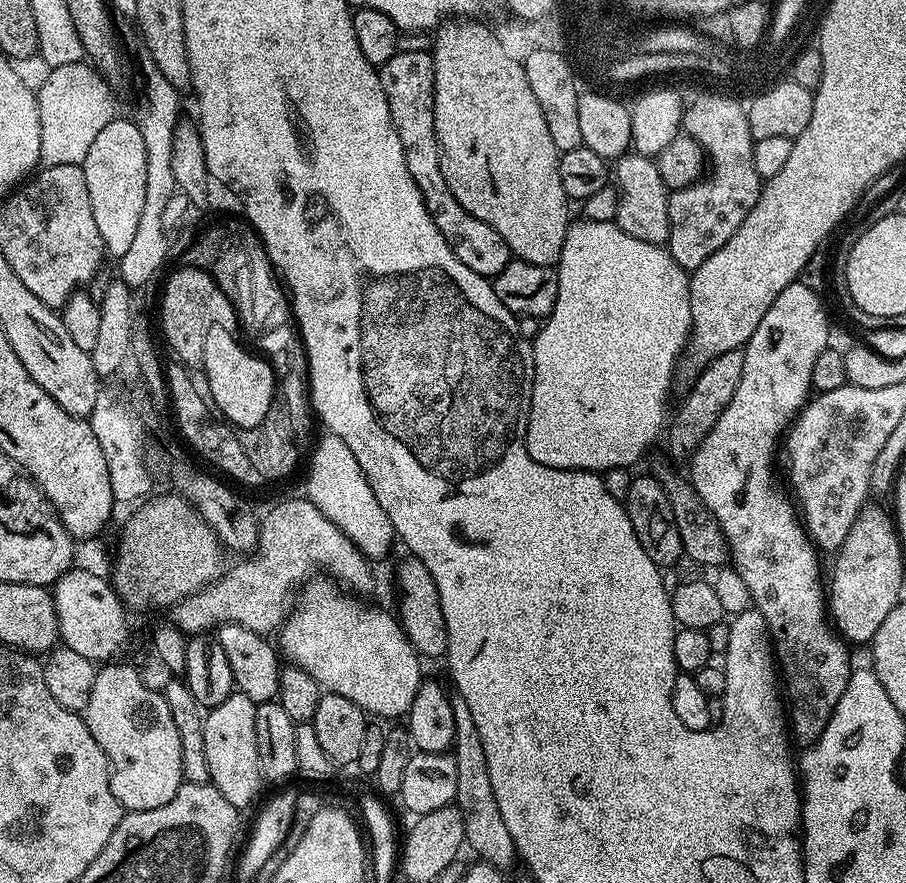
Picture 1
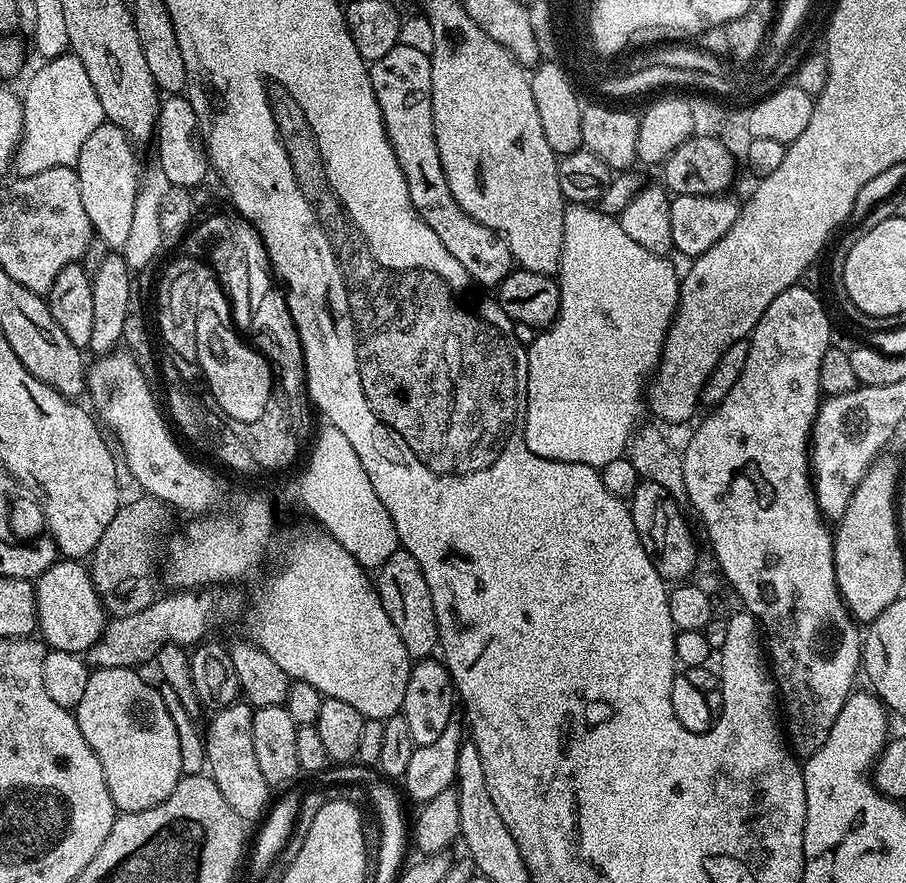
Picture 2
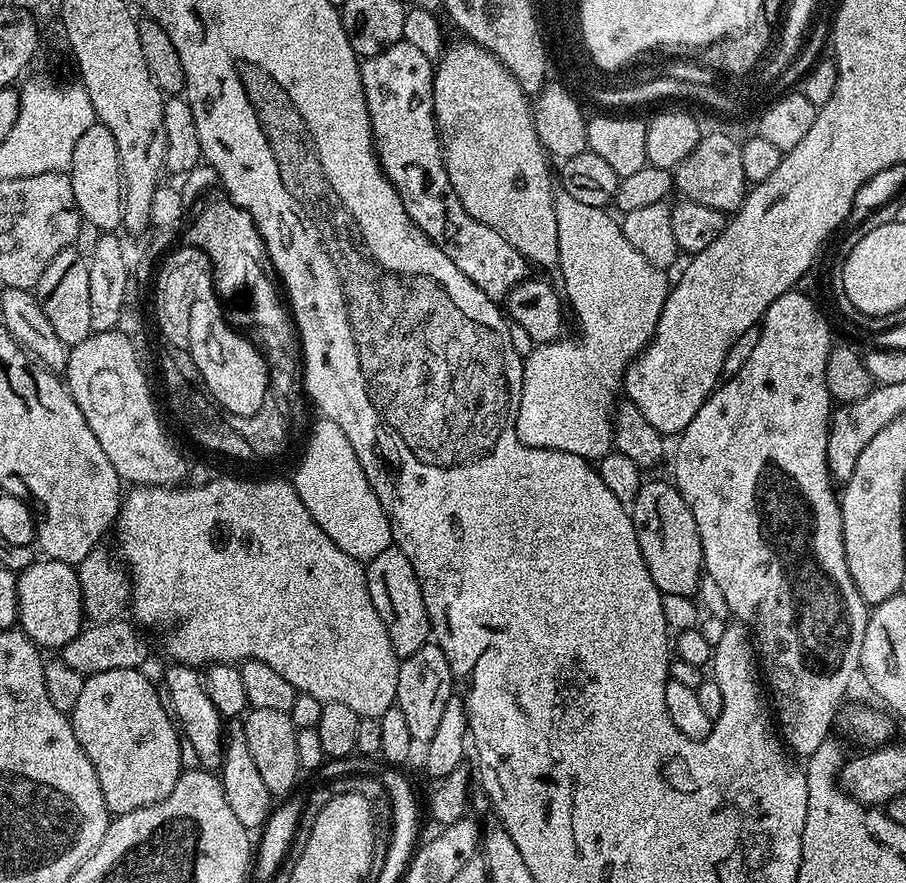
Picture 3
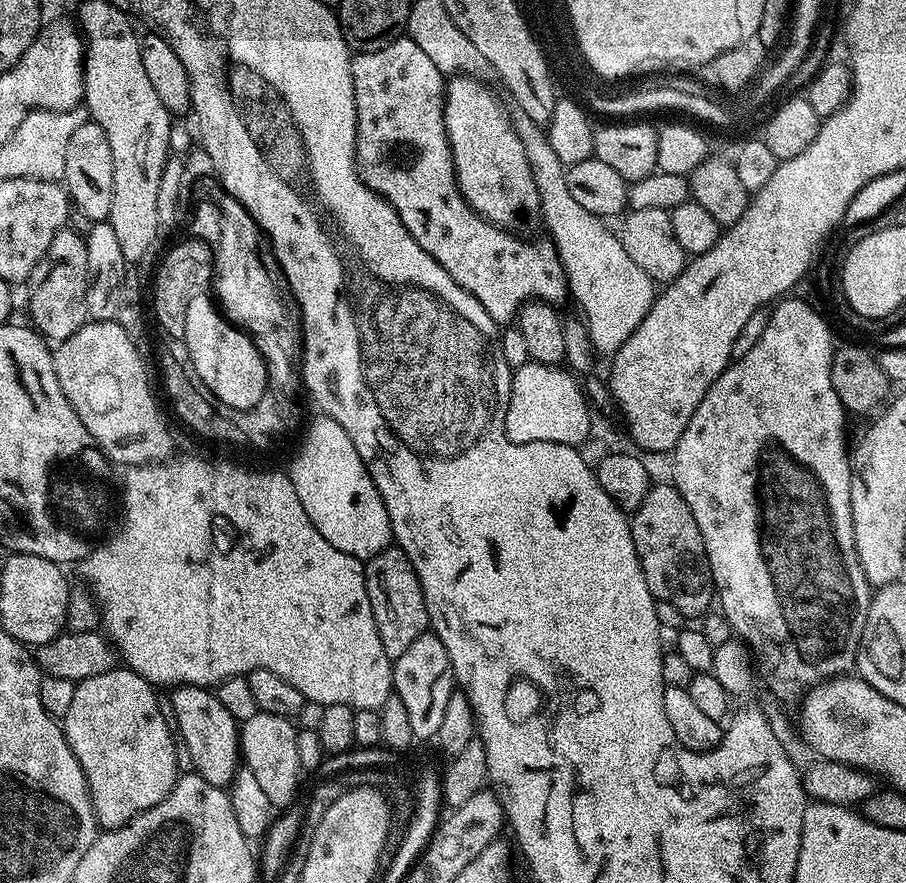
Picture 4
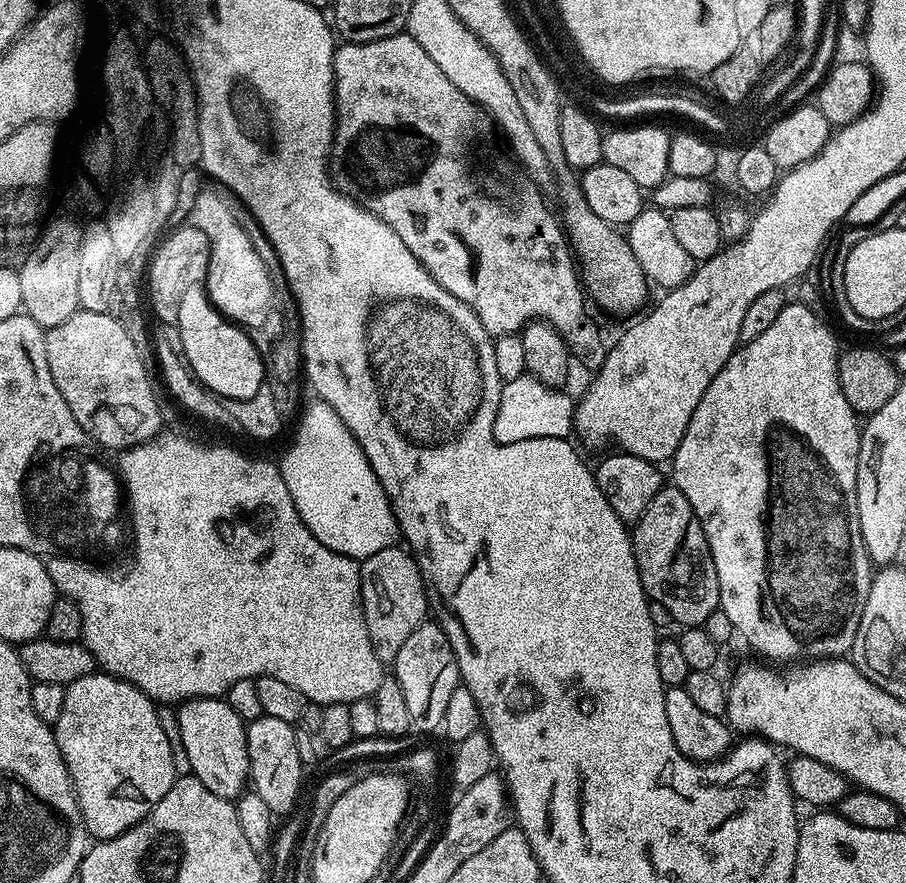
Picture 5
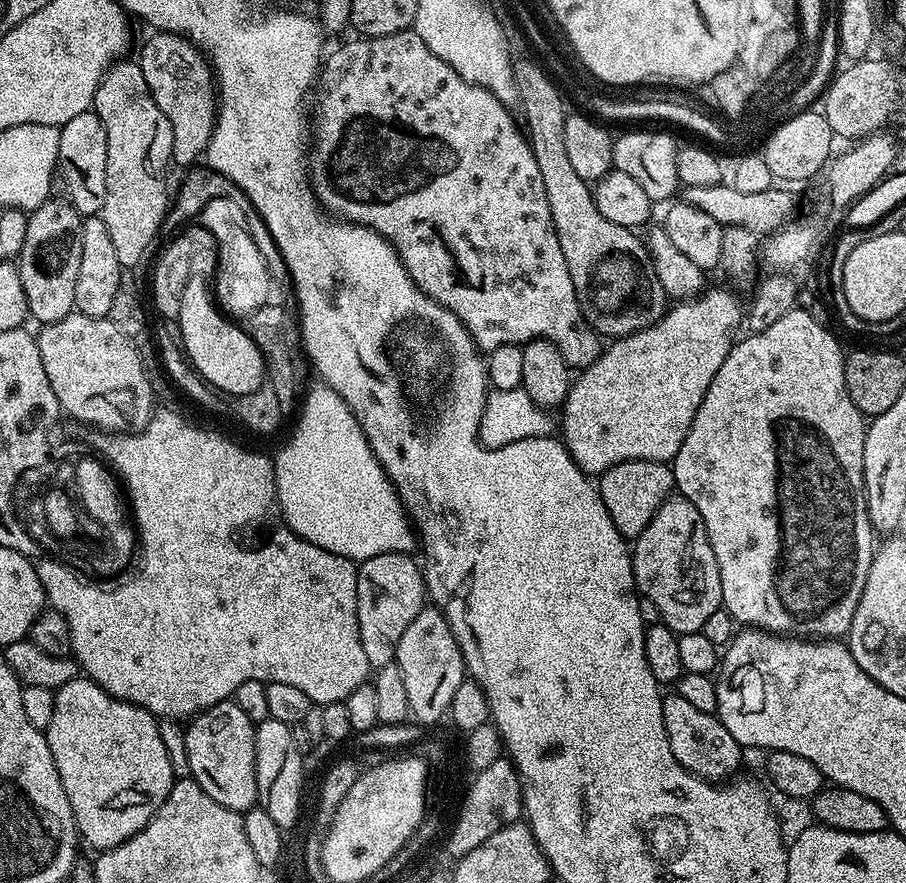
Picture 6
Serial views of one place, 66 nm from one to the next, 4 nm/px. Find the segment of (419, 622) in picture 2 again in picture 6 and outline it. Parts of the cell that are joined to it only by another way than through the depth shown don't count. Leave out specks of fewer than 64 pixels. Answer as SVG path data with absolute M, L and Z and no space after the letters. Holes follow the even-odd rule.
M391 552L378 554L374 558L359 561L356 569L358 582L358 630L362 638L362 650L366 653L366 662L373 669L379 669L395 661L398 650L398 638L402 638L406 626L418 618L418 614L426 606L426 589L424 573L421 565L412 561L413 557L407 552Z

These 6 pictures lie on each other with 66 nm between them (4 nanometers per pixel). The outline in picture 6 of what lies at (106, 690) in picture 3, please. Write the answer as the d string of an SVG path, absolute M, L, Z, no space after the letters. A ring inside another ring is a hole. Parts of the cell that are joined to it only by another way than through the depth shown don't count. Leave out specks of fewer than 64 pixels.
M77 675L75 680L66 682L66 686L55 689L56 697L54 698L54 714L50 717L47 728L43 729L46 742L50 746L50 754L54 754L54 766L58 766L58 778L62 778L62 790L66 790L66 798L70 798L70 810L74 810L76 819L76 830L81 841L84 840L90 847L95 850L113 848L138 834L150 822L150 818L162 806L162 802L170 794L174 783L172 767L170 766L170 754L166 754L166 746L162 743L162 734L157 717L147 712L145 708L140 708L137 704L131 704L125 700L114 698L102 686L98 686L87 676Z

